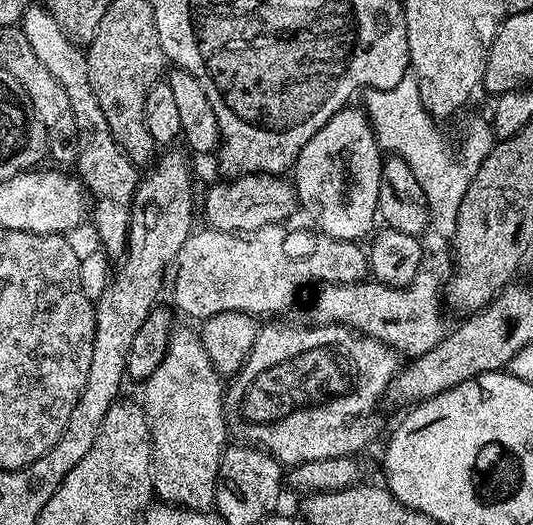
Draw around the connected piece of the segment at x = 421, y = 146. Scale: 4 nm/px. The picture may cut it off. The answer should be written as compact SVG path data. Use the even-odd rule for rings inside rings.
M411 76L403 78L401 82L403 110L407 110L407 118L415 118L415 130L407 130L411 138L387 138L387 152L396 154L409 165L409 170L416 177L417 184L425 192L430 229L435 230L443 240L449 240L455 235L458 209L461 208L461 200L464 199L471 178L492 151L497 139L492 125L488 121L481 122L477 126L477 133L473 132L466 138L461 150L461 158L453 158L438 128L440 125L421 104L420 86L411 86Z

